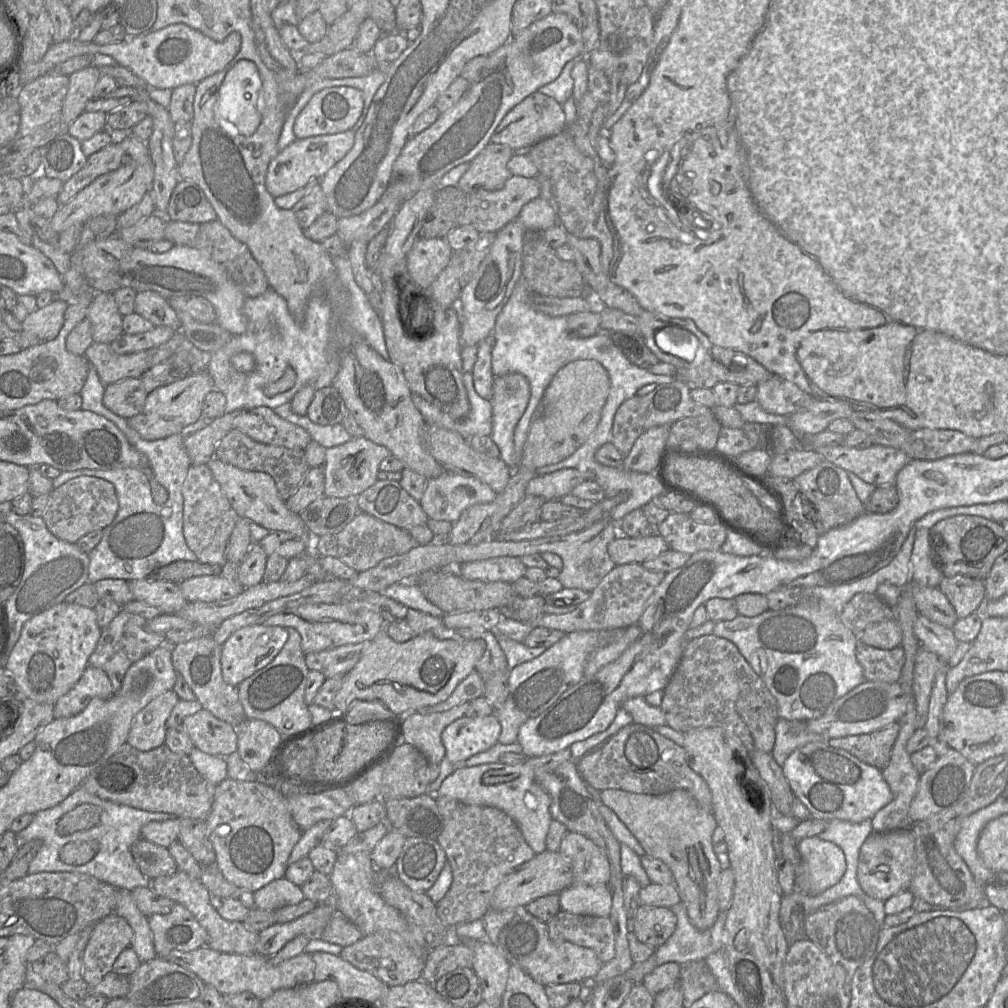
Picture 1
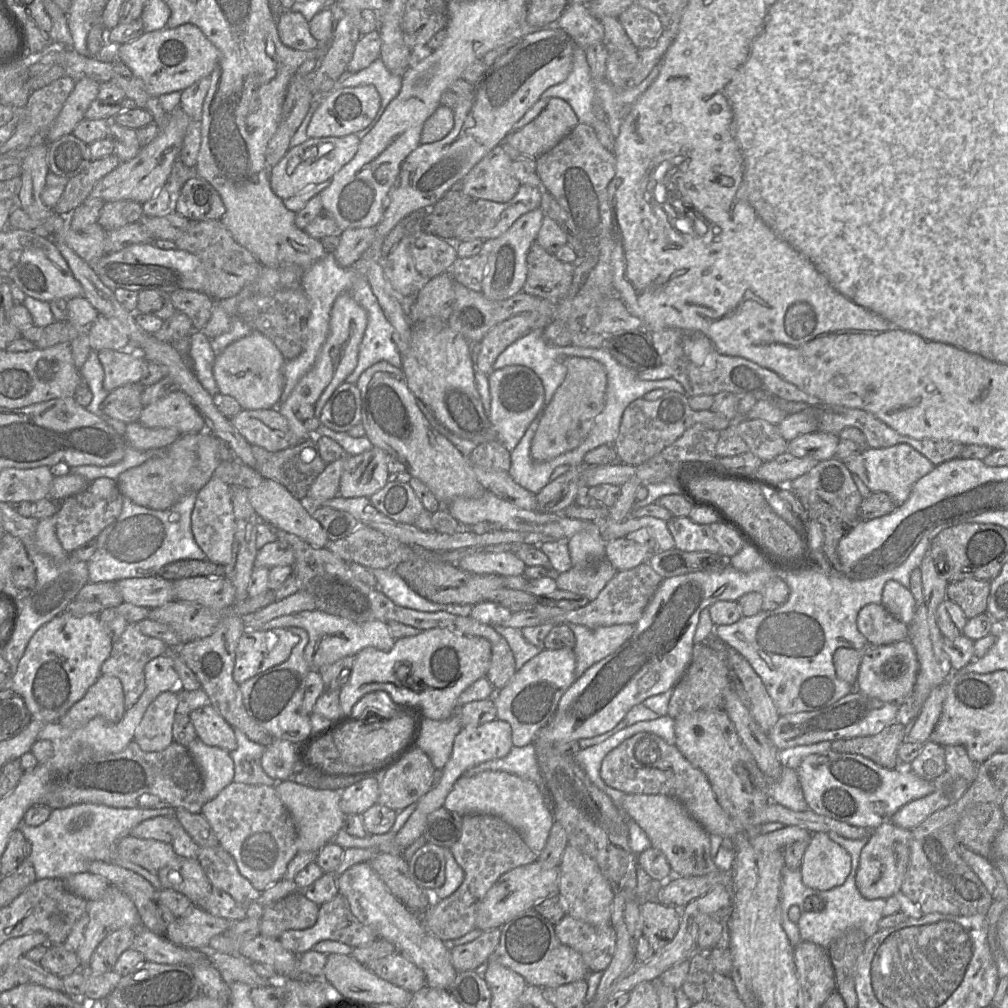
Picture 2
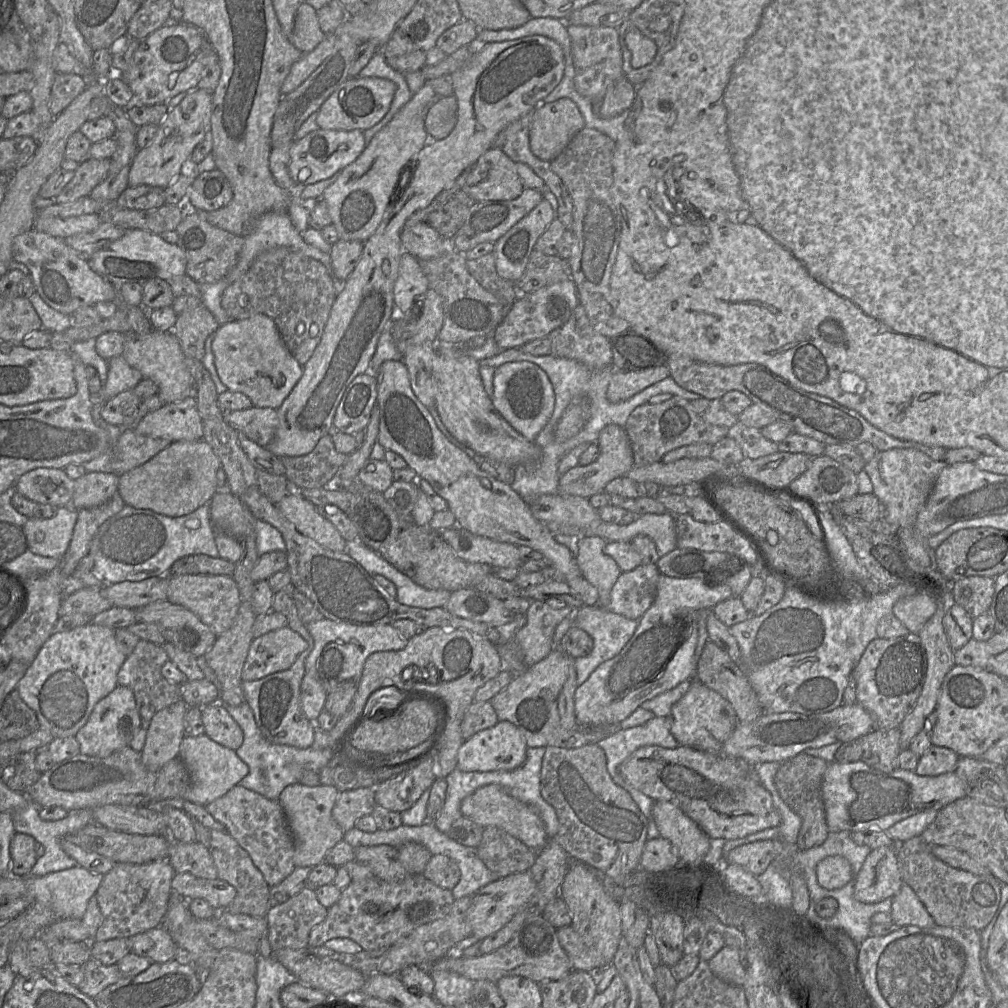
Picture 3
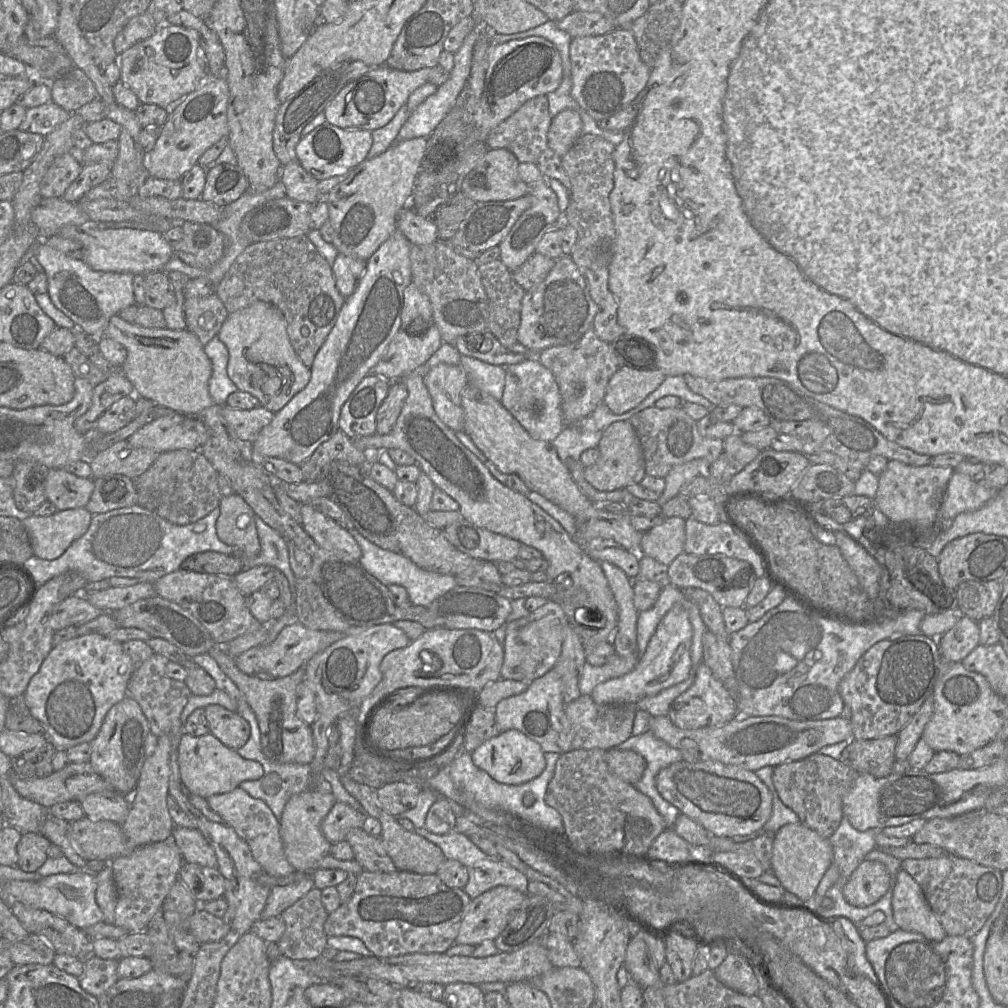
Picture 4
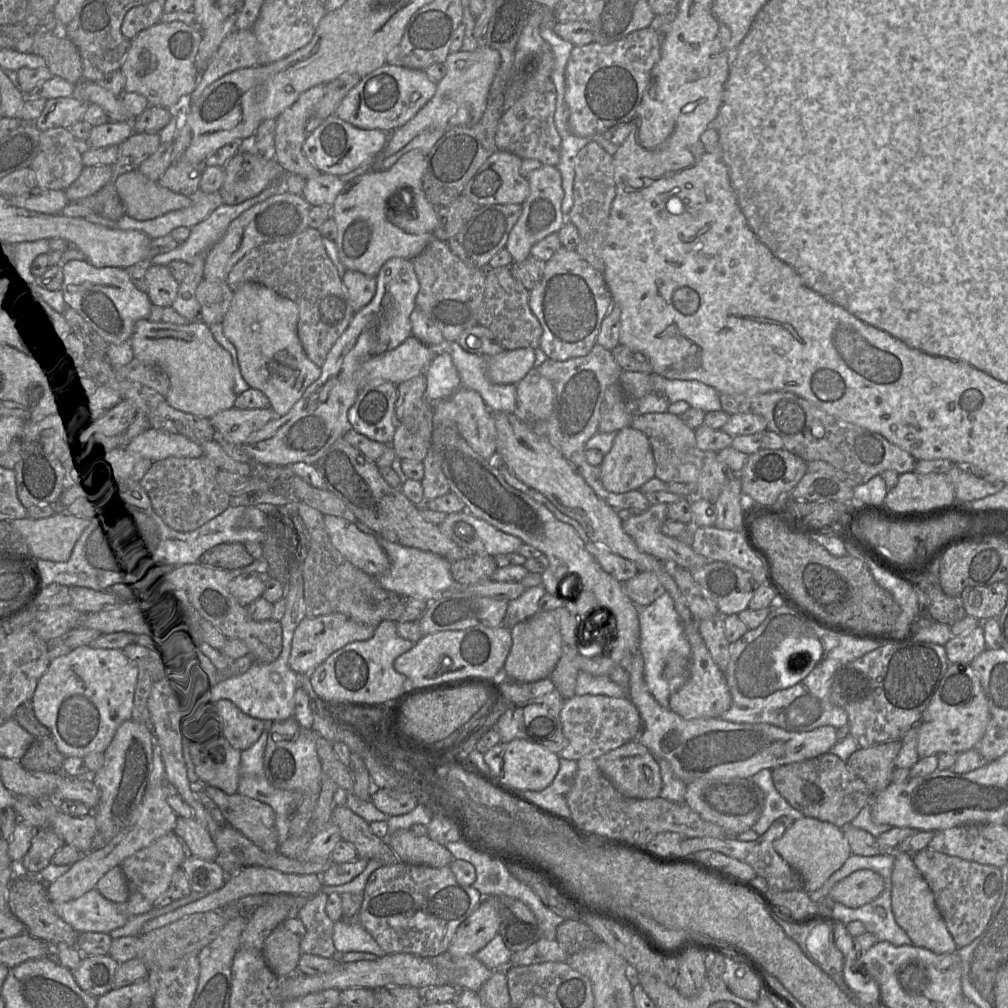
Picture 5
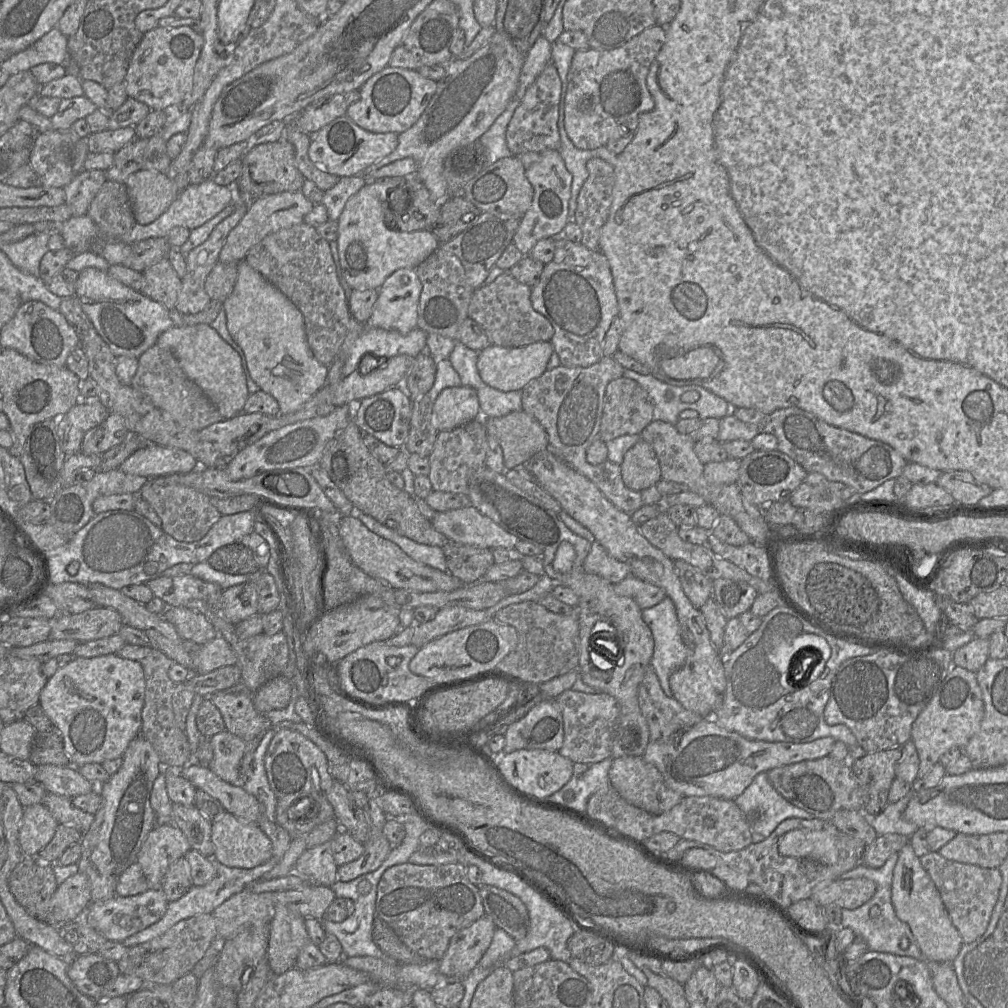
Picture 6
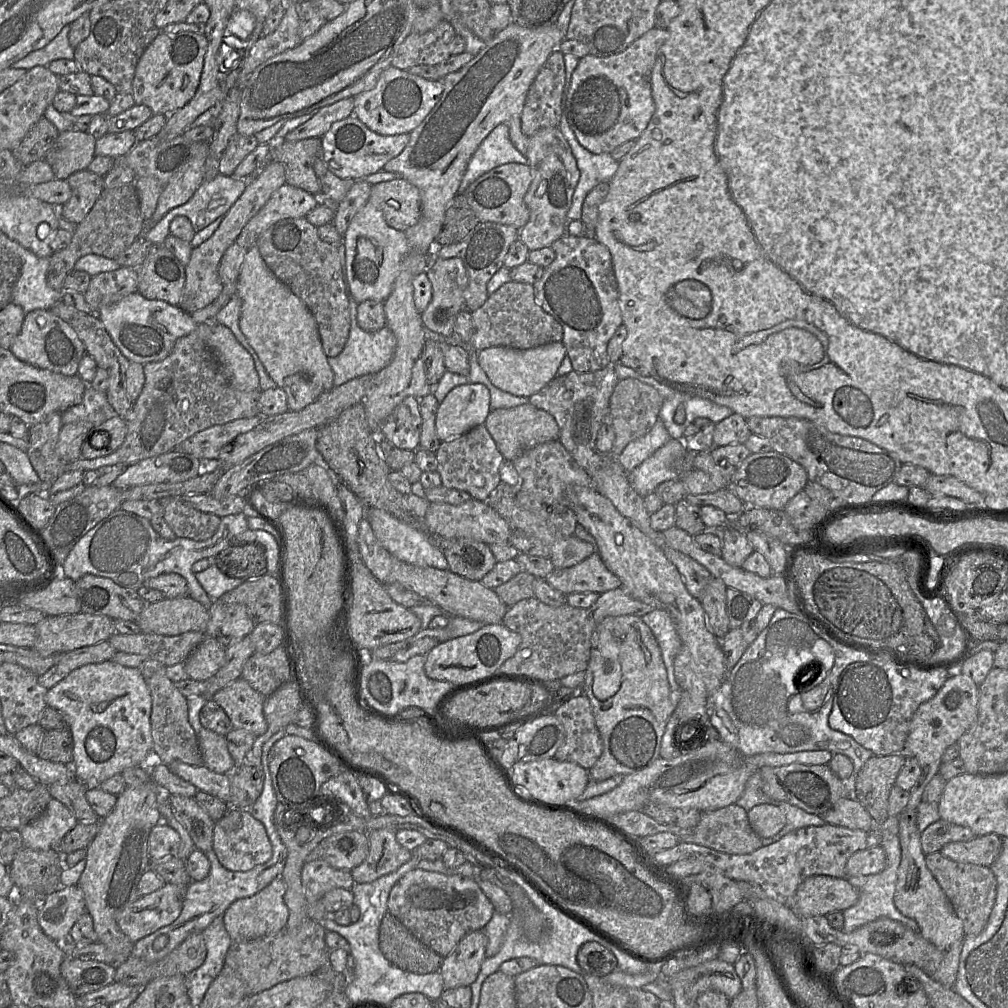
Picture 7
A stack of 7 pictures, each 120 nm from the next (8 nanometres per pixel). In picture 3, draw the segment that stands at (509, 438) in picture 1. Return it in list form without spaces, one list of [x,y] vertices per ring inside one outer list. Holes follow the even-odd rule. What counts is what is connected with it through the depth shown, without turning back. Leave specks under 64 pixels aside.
[[[528,362],[506,363],[496,368],[492,403],[499,415],[529,441],[534,441],[552,417],[555,394],[546,372]]]

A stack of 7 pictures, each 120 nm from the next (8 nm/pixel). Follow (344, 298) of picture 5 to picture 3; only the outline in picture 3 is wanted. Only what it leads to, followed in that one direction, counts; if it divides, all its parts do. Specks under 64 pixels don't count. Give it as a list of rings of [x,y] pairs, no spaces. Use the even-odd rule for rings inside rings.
[[[275,247],[259,254],[248,271],[223,291],[221,305],[232,320],[254,314],[270,317],[289,352],[304,366],[321,340],[338,292],[339,283],[321,262],[287,247]]]

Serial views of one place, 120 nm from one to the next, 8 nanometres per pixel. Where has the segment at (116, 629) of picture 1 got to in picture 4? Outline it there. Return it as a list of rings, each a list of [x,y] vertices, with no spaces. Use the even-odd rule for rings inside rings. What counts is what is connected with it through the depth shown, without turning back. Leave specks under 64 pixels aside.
[[[153,653],[132,672],[127,685],[127,693],[139,704],[147,718],[151,733],[157,738],[163,735],[168,736],[177,753],[180,738],[184,733],[180,716],[192,693],[185,681],[178,681],[166,675],[165,667],[168,661],[169,659],[163,655]]]

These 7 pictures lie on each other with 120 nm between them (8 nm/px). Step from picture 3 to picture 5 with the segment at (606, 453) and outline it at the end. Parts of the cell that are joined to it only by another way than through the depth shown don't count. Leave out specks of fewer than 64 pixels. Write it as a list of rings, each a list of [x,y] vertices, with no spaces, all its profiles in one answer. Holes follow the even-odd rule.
[[[630,427],[616,433],[611,450],[604,455],[600,467],[600,480],[604,488],[613,493],[639,490],[641,486],[655,477],[655,461],[647,436]]]

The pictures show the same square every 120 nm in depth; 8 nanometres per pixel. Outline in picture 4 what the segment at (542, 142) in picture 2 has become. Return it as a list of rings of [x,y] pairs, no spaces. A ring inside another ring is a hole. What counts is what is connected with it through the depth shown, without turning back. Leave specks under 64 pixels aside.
[[[569,109],[561,111],[551,120],[547,135],[548,146],[559,157],[563,157],[582,135],[582,127],[579,113]]]

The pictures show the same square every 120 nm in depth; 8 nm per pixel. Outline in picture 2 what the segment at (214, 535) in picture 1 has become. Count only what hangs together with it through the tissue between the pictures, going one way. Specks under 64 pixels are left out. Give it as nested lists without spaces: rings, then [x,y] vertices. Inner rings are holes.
[[[213,476],[196,493],[195,505],[191,514],[191,530],[196,543],[206,554],[208,561],[224,566],[231,561],[235,519],[230,485]]]

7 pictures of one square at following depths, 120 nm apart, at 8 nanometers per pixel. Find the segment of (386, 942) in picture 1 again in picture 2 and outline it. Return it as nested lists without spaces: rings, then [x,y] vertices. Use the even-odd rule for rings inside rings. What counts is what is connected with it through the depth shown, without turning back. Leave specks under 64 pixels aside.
[[[396,949],[393,954],[362,964],[380,978],[412,993],[426,985],[423,970]]]

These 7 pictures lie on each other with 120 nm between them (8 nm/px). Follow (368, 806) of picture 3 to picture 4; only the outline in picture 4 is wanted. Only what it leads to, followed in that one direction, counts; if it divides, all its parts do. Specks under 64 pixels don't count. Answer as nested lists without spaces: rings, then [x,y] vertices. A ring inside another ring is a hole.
[[[337,801],[321,823],[324,837],[332,844],[343,841],[352,828],[361,827],[367,814]]]

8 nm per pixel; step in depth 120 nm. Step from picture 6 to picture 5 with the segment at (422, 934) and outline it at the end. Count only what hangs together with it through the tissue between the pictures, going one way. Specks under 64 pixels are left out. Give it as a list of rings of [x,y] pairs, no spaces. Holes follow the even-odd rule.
[[[398,861],[383,865],[368,878],[358,922],[386,954],[434,957],[447,951],[458,926],[483,898],[473,886],[459,884],[449,866],[434,868]]]

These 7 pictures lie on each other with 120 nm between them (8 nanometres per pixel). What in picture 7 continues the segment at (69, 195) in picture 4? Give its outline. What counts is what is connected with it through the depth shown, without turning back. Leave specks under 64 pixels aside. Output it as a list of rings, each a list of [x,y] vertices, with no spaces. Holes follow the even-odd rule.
[[[85,169],[73,173],[66,181],[72,194],[61,206],[61,216],[74,224],[79,224],[104,190],[104,177]]]

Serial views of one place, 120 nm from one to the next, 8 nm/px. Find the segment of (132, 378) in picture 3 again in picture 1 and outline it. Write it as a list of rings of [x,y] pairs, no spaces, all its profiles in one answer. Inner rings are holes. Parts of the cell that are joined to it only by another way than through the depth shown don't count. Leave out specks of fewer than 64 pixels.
[[[93,342],[84,353],[89,365],[95,367],[103,384],[109,385],[126,378],[140,378],[149,369],[148,351],[139,351],[128,354],[118,354],[114,352],[110,343]]]

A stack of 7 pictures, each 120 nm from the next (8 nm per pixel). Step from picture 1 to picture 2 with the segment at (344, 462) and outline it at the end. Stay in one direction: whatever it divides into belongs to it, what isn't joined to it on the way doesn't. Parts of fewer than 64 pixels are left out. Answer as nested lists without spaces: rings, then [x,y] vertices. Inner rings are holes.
[[[373,447],[362,454],[346,456],[337,496],[369,498],[381,490],[389,482],[386,455],[384,450]]]

